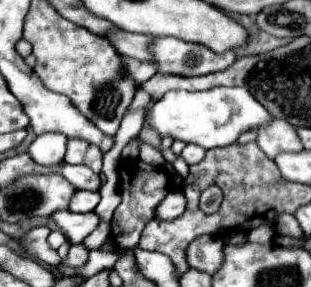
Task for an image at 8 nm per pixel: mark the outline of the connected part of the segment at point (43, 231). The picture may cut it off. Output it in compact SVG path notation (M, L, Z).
M34 227L28 233L24 233L20 237L20 247L32 255L36 261L40 261L42 265L50 265L56 267L56 263L60 263L60 255L48 245L46 237L48 237L48 227Z

